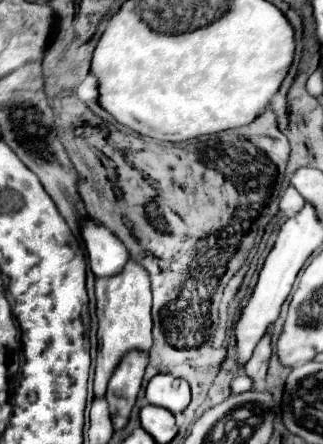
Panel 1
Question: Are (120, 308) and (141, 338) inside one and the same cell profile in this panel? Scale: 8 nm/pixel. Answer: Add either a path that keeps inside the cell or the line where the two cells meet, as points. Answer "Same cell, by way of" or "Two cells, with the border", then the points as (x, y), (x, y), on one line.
Same cell, by way of (135, 325)

